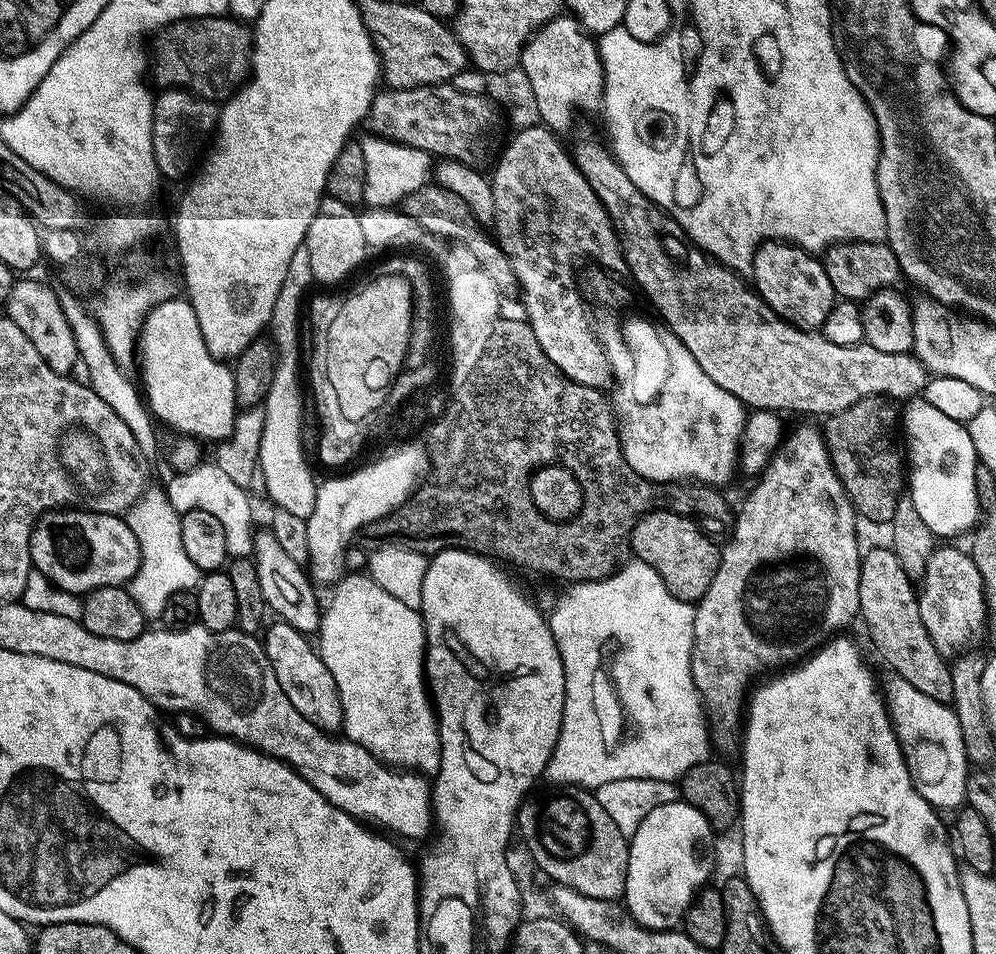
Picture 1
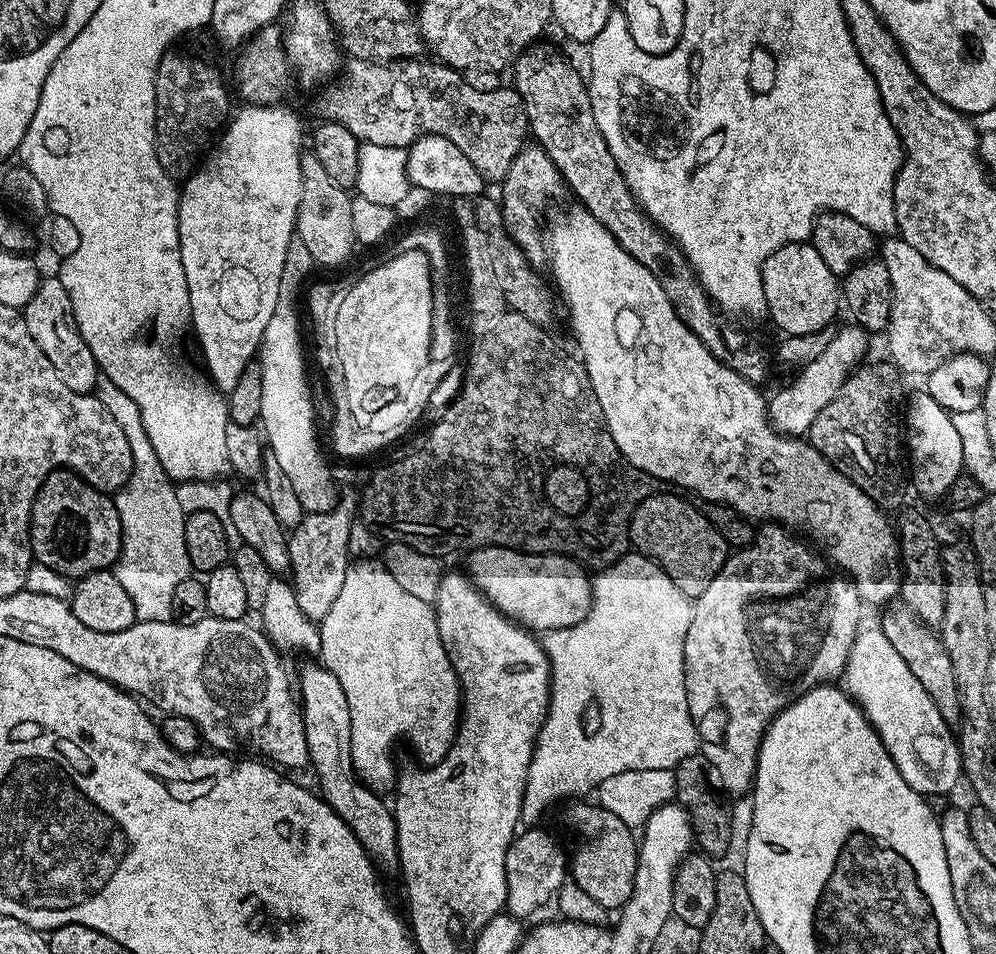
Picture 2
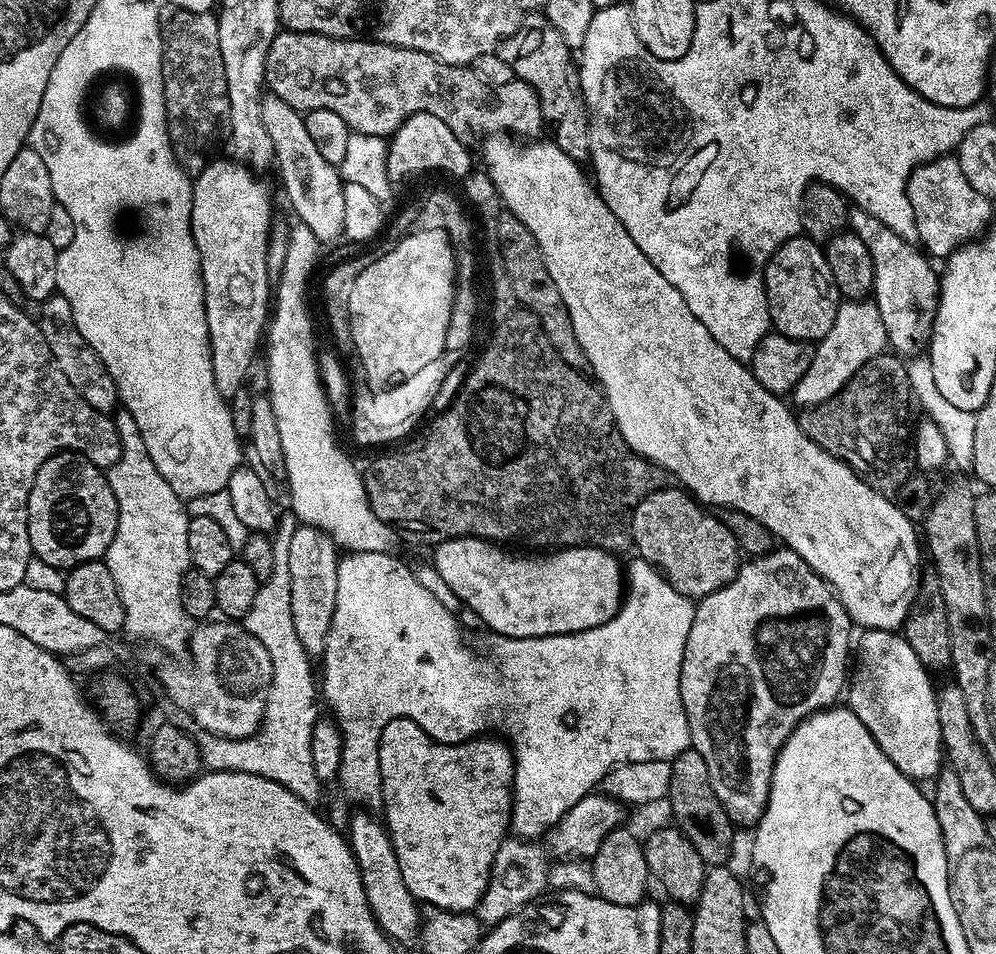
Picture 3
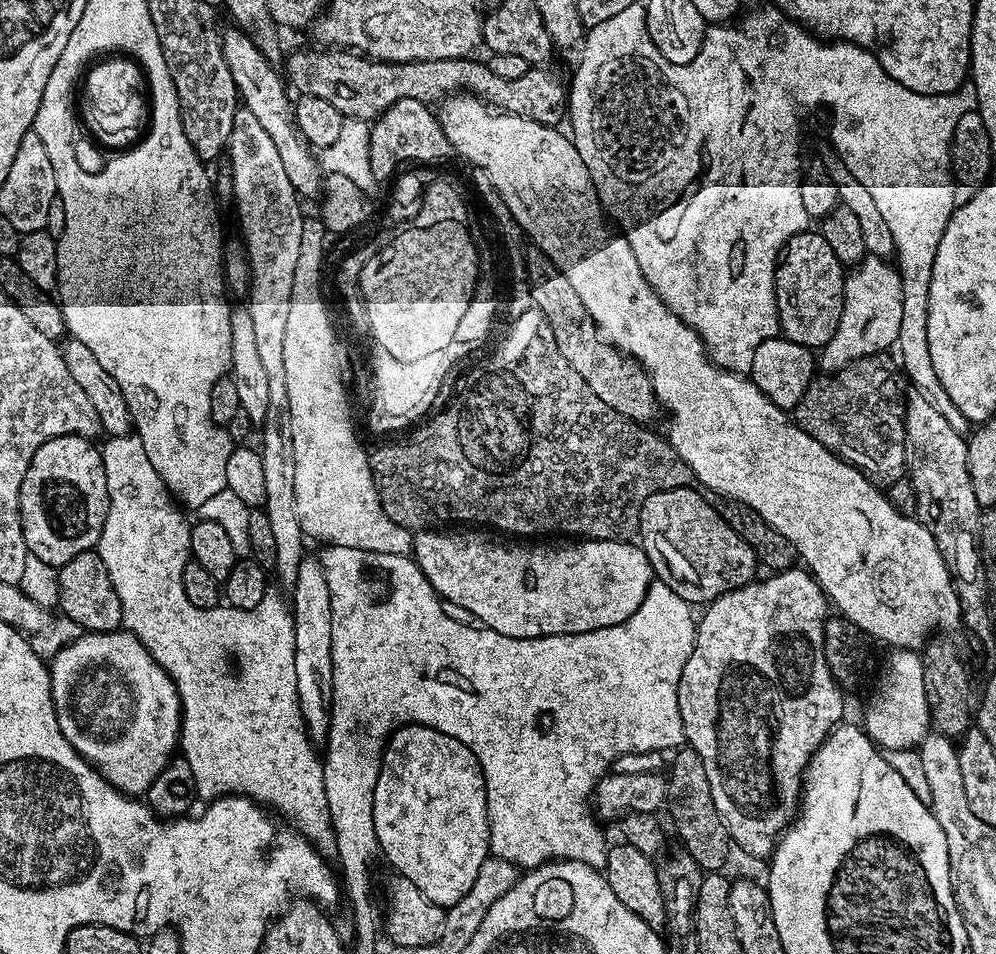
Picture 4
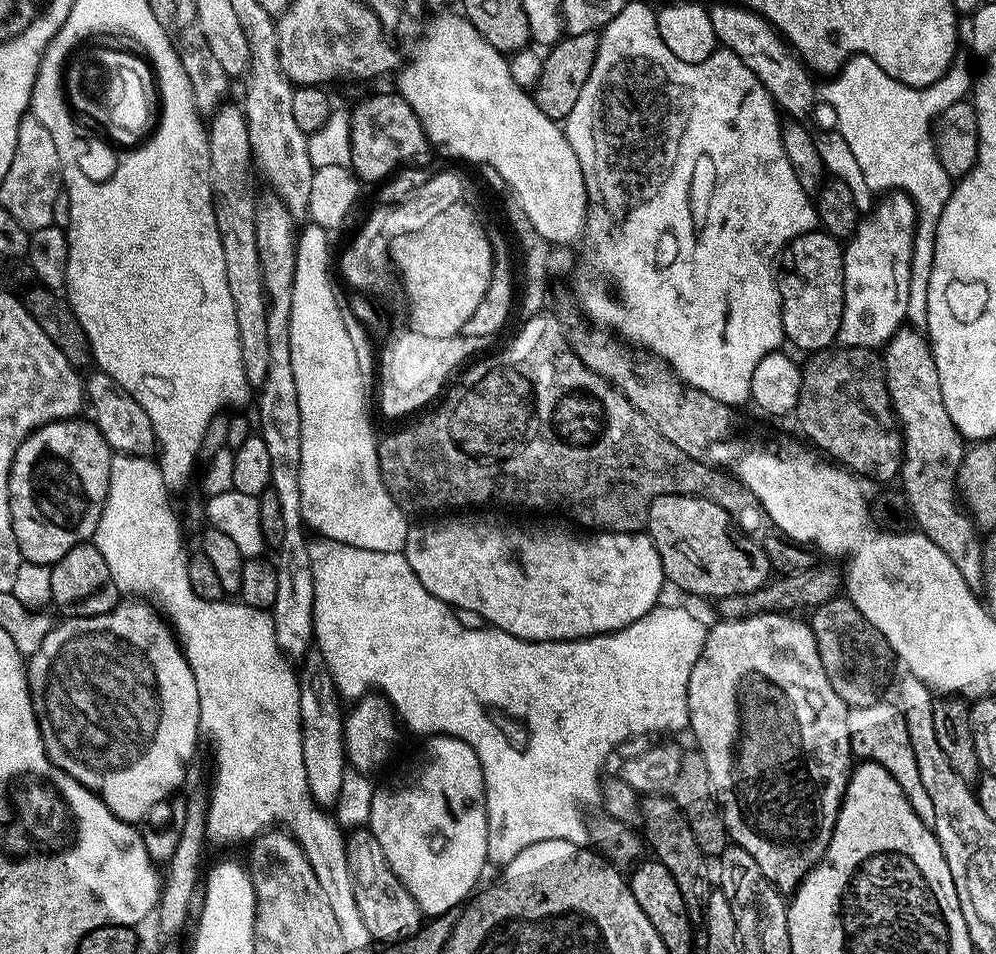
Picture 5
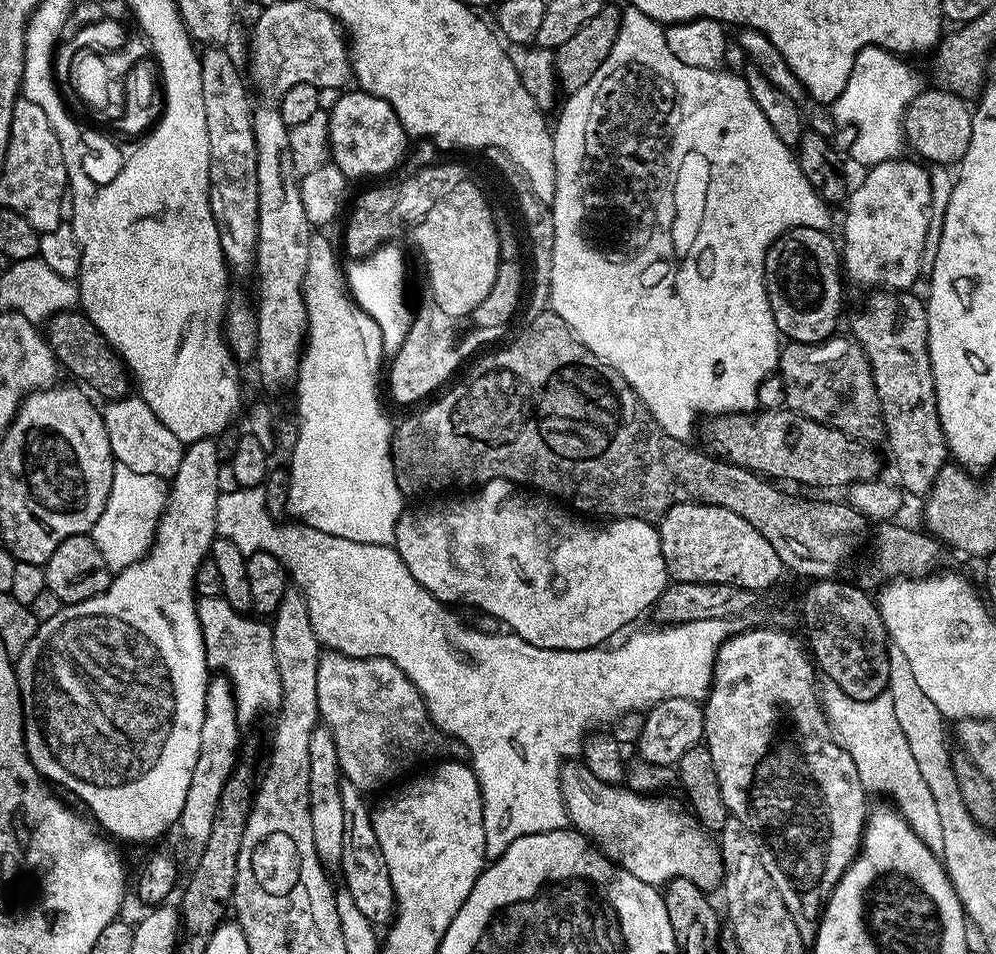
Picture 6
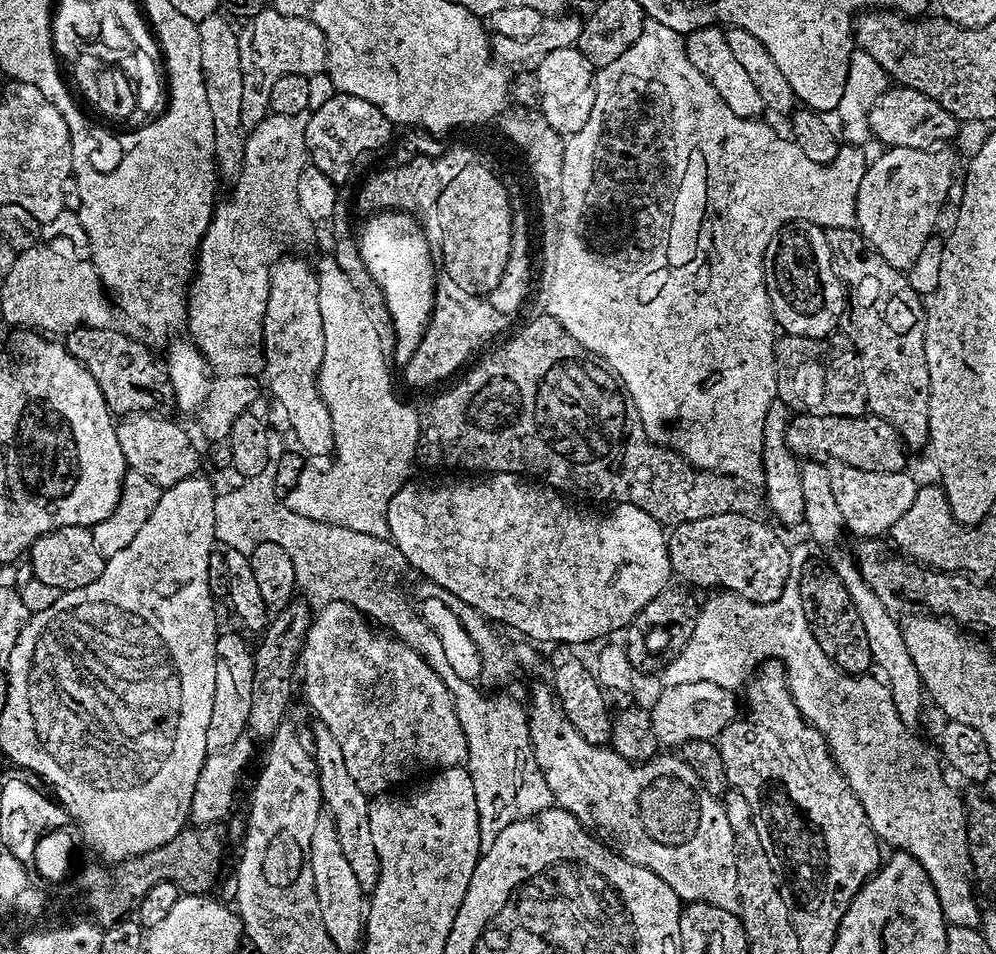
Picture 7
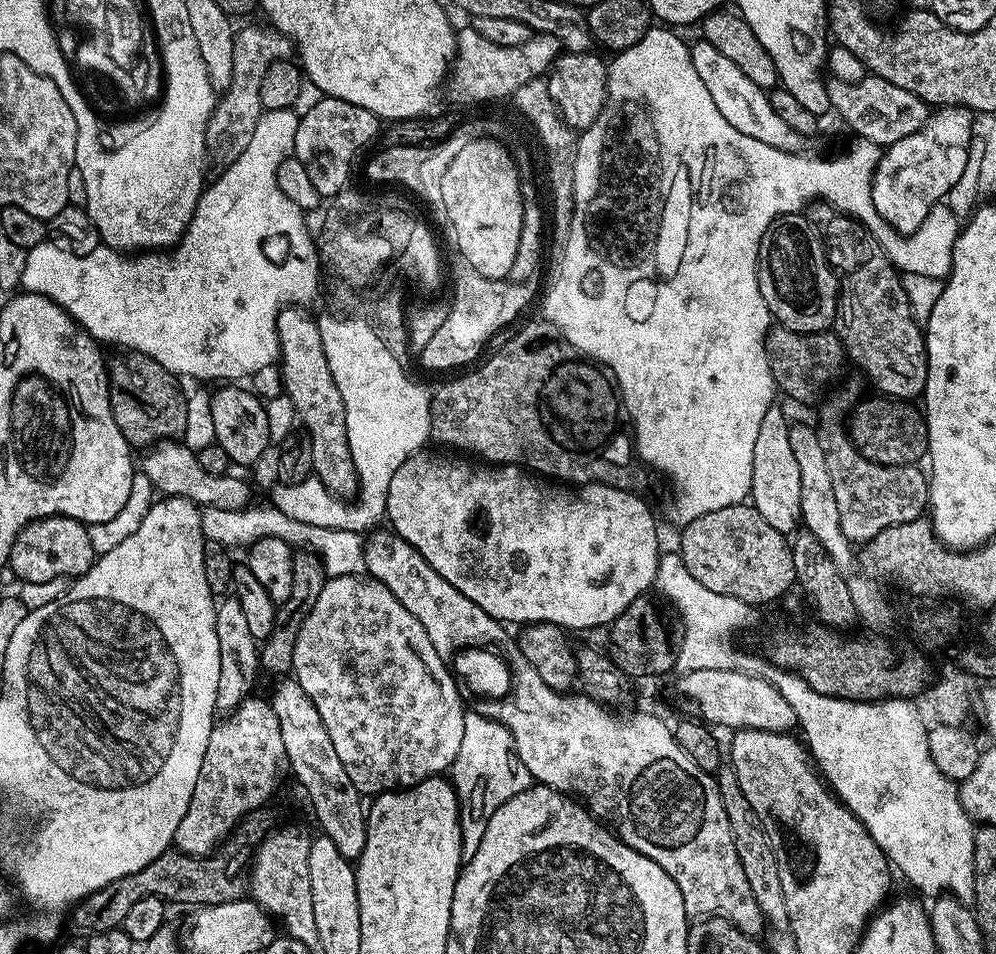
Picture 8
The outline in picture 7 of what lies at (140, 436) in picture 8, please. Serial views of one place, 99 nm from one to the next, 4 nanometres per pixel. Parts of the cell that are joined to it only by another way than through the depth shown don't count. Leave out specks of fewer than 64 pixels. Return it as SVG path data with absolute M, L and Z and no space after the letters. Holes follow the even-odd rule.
M83 326L79 328L72 329L71 332L67 333L63 337L62 343L65 348L68 349L68 352L71 354L75 360L82 362L82 366L86 366L86 370L90 370L90 374L94 374L94 382L98 382L98 386L102 390L102 394L106 398L106 406L108 407L109 412L112 413L113 417L116 418L125 418L133 414L156 414L161 410L168 410L164 408L172 408L174 401L172 399L172 384L168 380L168 373L165 369L156 362L155 358L148 353L148 348L144 344L139 344L132 336L127 336L124 332L119 332L119 327L113 326L111 328L85 328Z

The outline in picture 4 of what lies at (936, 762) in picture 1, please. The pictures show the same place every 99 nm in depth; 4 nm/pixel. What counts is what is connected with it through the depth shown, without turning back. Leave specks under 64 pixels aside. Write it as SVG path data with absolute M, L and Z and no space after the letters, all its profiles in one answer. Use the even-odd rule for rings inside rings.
M893 649L890 654L880 672L862 724L879 747L887 751L912 750L929 735L931 727L923 681L924 661L913 649Z

